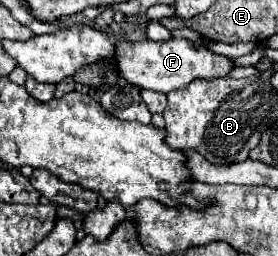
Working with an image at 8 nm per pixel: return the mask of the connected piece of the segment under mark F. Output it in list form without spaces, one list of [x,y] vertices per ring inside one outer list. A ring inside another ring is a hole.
[[[168,39],[168,41],[140,41],[126,43],[116,47],[118,57],[118,73],[126,81],[134,83],[140,89],[152,89],[160,93],[170,93],[176,89],[188,87],[194,79],[218,79],[226,77],[234,69],[234,61],[230,57],[222,57],[206,49],[204,45],[196,47],[186,39]]]

